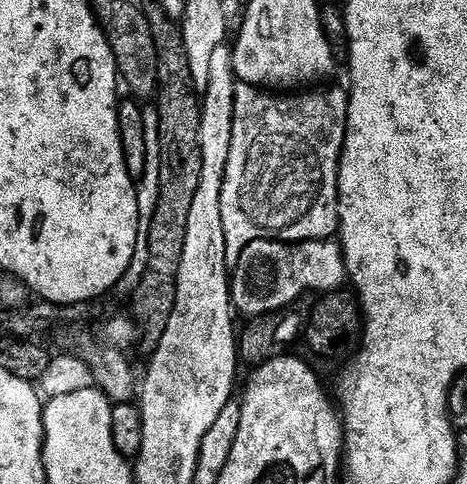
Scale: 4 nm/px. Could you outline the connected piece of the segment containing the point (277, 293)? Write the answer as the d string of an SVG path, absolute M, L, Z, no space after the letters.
M254 237L242 244L238 262L230 272L230 304L236 310L244 309L246 316L259 317L289 304L307 288L313 293L340 288L342 277L339 254L332 238L287 244Z

